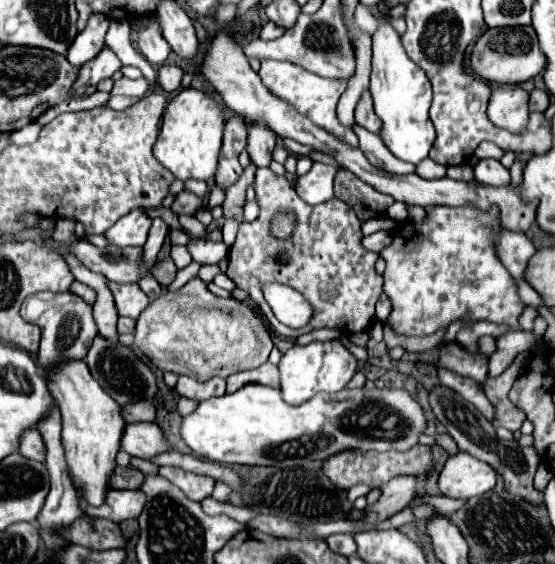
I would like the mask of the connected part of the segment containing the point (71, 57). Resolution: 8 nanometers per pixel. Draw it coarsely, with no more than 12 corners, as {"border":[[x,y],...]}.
{"border":[[89,16],[67,60],[83,66],[105,46],[107,16]]}

